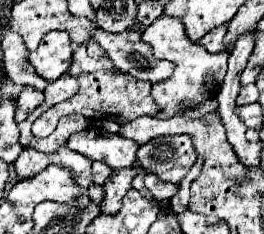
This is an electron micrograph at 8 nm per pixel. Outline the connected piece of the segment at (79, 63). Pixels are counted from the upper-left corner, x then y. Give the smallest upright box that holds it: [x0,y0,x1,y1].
[33,42,155,138]

